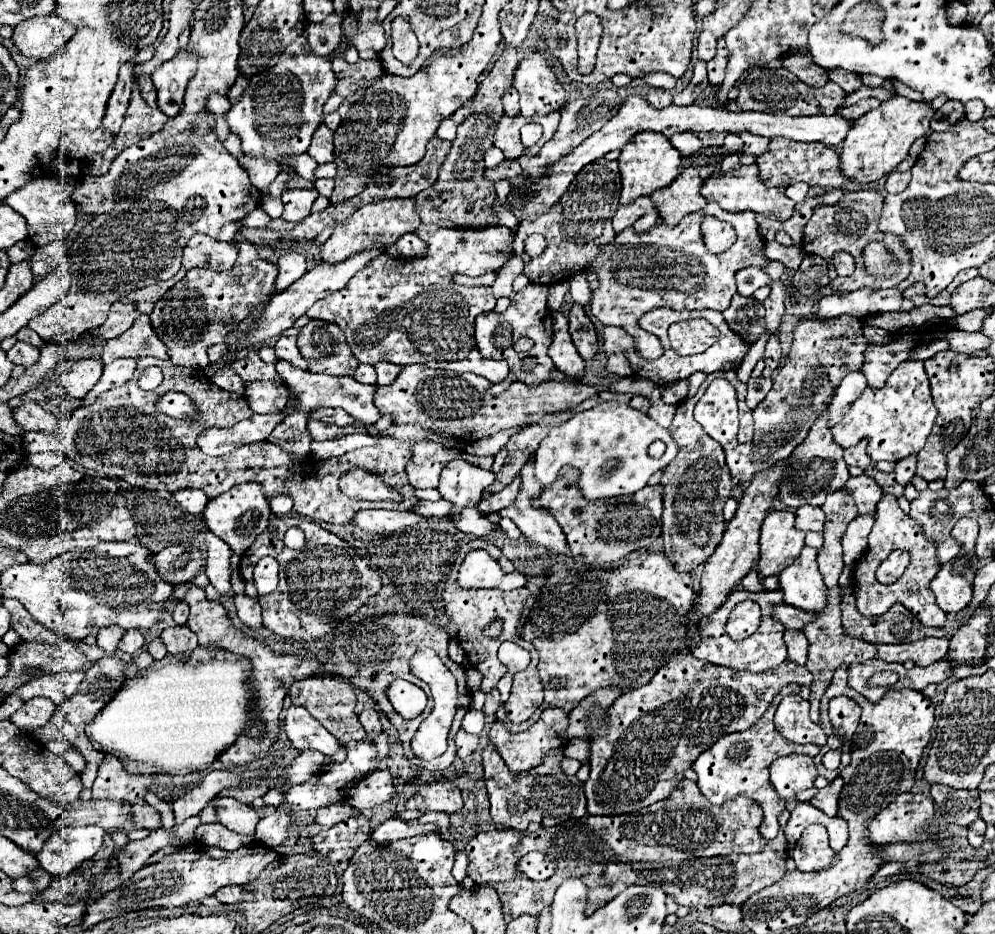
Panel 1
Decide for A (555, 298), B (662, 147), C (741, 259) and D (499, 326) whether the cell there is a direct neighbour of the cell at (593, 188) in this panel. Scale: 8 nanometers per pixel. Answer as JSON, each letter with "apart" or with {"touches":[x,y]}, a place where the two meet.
{"A":{"touches":[557,282]},"B":{"touches":[620,182]},"C":{"touches":[601,250]},"D":{"touches":[539,283]}}

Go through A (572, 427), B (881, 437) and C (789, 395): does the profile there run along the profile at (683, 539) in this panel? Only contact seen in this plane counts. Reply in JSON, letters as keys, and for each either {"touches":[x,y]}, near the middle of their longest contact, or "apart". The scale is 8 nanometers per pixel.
{"A":{"touches":[677,445]},"B":"apart","C":{"touches":[727,467]}}

